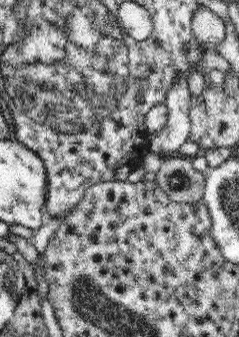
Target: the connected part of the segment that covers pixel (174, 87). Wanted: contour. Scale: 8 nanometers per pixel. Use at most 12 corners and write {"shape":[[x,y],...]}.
{"shape":[[179,75],[166,92],[168,120],[149,152],[168,157],[189,141],[190,93]]}

